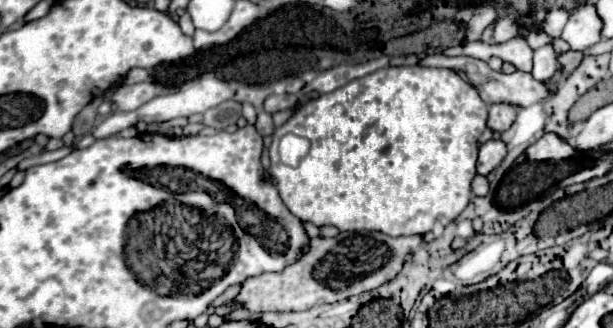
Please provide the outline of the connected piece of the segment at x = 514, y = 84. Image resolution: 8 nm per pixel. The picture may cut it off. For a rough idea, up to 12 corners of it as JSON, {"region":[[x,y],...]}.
{"region":[[431,54],[419,66],[447,68],[485,104],[531,106],[549,96],[525,72],[493,72],[467,56]]}

